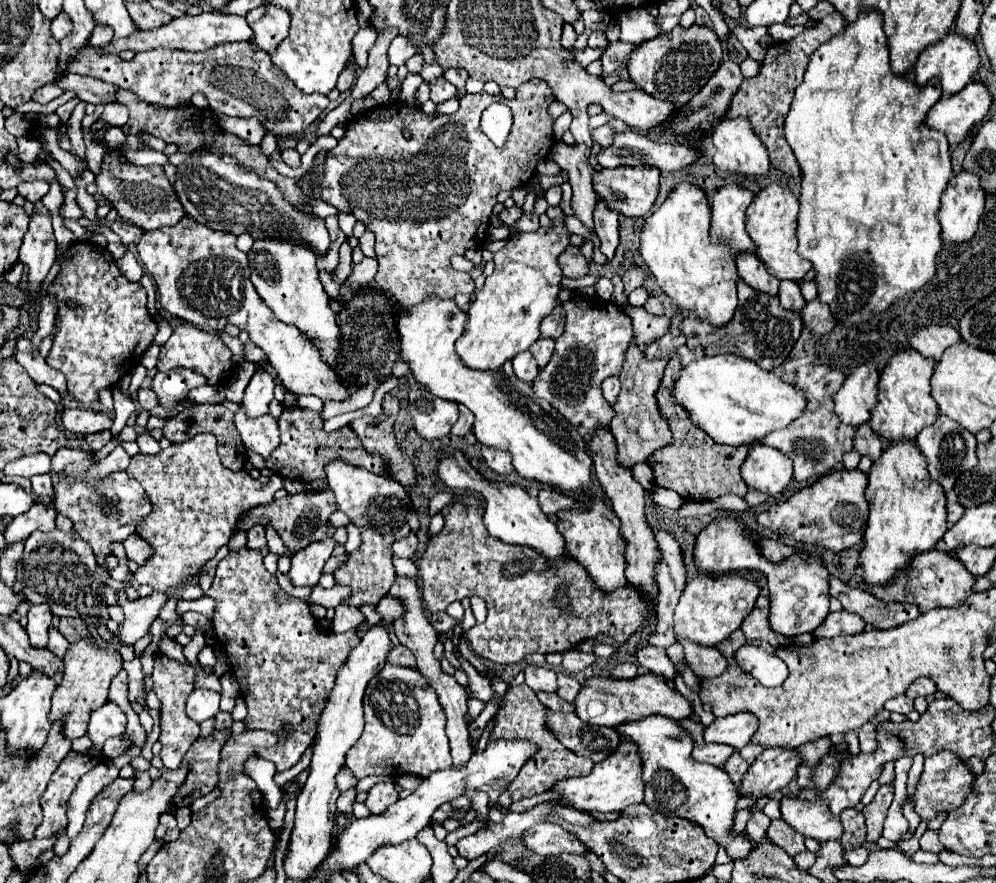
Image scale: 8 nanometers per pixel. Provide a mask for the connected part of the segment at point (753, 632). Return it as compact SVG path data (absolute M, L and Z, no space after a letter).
M758 596L754 610L742 622L744 636L748 640L754 640L754 642L768 642L774 648L792 644L792 640L788 636L776 634L770 628L770 624L768 624L768 612L770 612L770 600L768 600L768 596Z

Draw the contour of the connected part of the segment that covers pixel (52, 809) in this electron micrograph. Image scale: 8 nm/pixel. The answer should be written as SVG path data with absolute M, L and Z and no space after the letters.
M90 748L88 754L78 754L72 750L68 752L68 756L60 762L56 772L52 774L44 796L40 798L44 822L40 824L40 828L36 828L36 838L50 838L66 828L68 824L66 800L70 798L78 780L98 762L102 762L102 752L94 748Z

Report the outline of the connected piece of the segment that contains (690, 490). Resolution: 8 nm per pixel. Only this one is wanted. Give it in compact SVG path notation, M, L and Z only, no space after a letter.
M670 326L670 332L664 334L660 340L656 340L654 344L650 344L646 350L648 358L654 358L654 356L668 358L666 374L662 378L660 388L656 390L656 402L658 402L660 414L664 416L664 420L668 422L668 426L672 430L672 442L668 446L656 450L648 458L648 466L654 472L654 484L660 488L670 488L670 490L678 492L684 500L694 500L694 502L714 500L724 494L744 496L748 486L740 476L740 466L746 460L748 448L716 444L712 438L708 438L706 432L700 432L696 426L692 426L692 422L688 420L688 414L676 404L676 400L672 400L672 382L676 382L676 376L680 374L680 368L682 368L676 348L682 346L684 342L686 342L686 338L678 330L678 326Z

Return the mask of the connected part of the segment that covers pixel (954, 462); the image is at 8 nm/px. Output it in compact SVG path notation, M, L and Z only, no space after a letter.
M942 412L938 414L934 424L920 430L920 434L916 436L916 444L922 450L922 454L928 458L930 476L942 484L944 492L952 490L960 470L976 466L976 438L974 438L974 434L968 432L966 428L960 428L958 422L944 416Z

